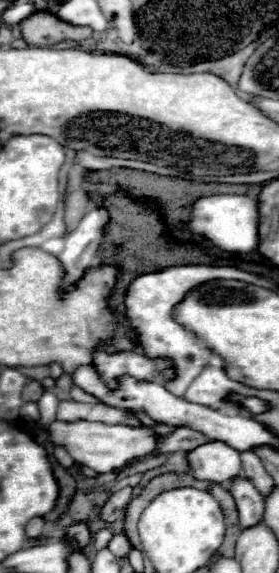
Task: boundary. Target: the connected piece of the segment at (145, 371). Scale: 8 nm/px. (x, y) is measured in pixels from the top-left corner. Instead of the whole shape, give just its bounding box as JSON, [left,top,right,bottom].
[93,349,175,389]

